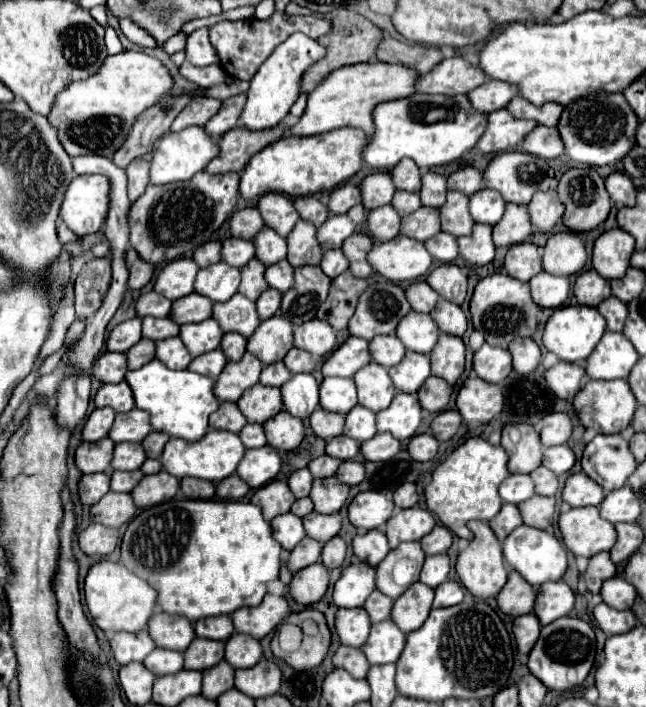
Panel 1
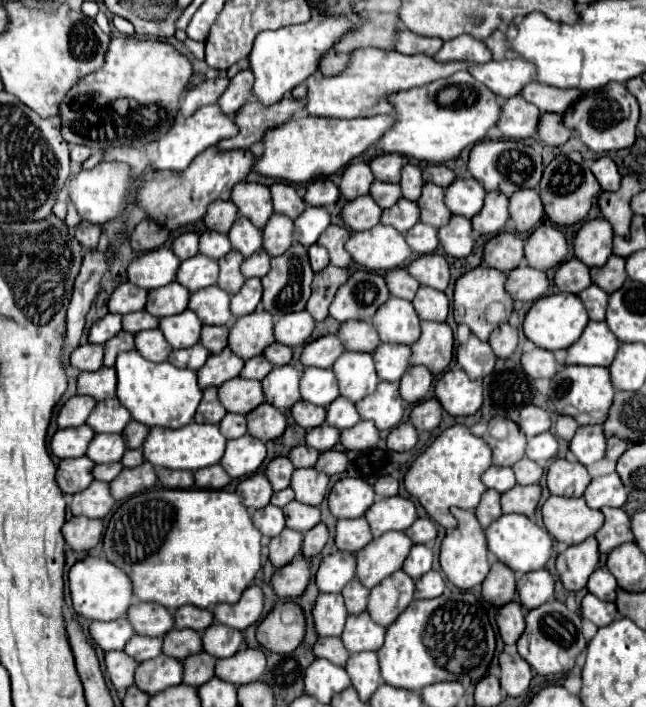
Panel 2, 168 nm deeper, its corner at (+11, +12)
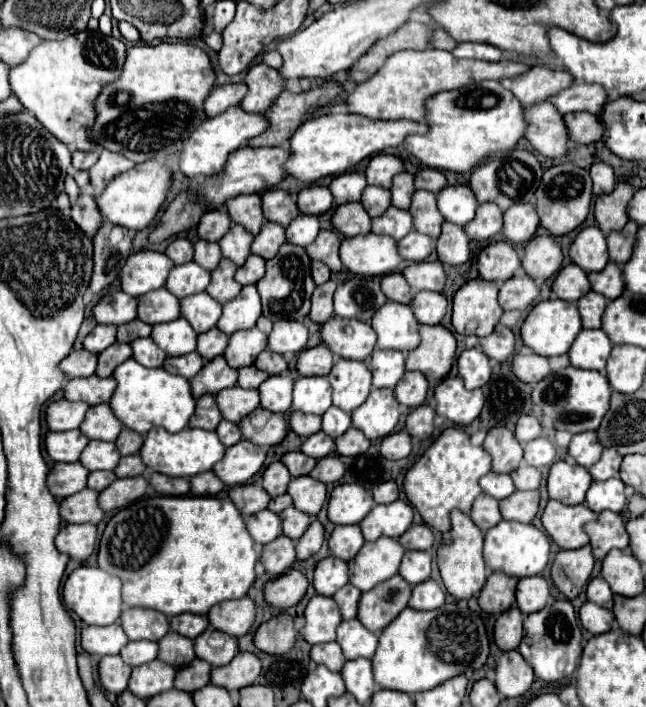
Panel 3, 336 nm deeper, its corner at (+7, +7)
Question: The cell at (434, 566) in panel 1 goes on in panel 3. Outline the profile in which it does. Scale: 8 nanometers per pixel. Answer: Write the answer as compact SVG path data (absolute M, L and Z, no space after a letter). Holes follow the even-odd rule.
M406 551L400 565L400 575L410 585L418 585L430 577L430 569L432 569L432 555L428 551Z

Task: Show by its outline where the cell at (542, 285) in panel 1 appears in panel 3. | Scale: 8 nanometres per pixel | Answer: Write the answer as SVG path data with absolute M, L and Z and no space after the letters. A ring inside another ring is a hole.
M518 275L500 285L498 303L504 311L512 311L512 309L524 311L536 301L538 293L540 293L540 289L530 277Z

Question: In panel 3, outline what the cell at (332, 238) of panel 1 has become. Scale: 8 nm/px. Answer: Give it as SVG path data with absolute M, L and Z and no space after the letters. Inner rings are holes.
M300 213L296 217L296 221L292 221L292 225L286 227L286 241L292 243L292 245L308 245L316 239L320 231L320 223L318 223L318 217L314 215L304 215Z

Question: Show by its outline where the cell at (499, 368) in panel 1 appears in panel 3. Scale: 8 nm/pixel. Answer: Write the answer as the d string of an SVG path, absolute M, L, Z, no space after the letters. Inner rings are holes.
M478 347L466 349L458 357L458 373L464 379L466 389L478 389L486 385L490 379L490 373L492 373L490 359Z

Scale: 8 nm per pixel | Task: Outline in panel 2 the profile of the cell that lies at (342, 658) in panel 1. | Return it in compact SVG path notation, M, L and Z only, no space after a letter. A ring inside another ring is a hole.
M318 638L318 642L314 644L314 654L318 658L326 658L336 666L346 666L350 652L344 648L340 638Z

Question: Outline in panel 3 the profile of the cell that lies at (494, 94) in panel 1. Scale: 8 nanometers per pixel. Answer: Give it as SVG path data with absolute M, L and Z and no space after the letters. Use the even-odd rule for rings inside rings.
M536 65L528 73L522 73L514 79L502 79L500 83L506 89L510 89L524 107L532 107L560 93L560 89L568 89L568 85L572 85L574 79L568 71L554 71Z

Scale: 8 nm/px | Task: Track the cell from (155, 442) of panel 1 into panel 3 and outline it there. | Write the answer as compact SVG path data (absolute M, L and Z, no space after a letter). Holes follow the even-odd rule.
M124 427L122 433L120 433L118 439L116 439L116 447L118 447L118 451L120 451L122 455L134 455L134 453L140 451L142 441L144 441L144 437L142 437L140 433Z

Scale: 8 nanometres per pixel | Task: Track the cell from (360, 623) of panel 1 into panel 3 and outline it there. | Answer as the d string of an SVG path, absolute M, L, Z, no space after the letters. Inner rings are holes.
M314 595L306 609L304 609L304 627L300 629L300 635L310 643L330 643L336 639L336 627L342 621L340 609L334 603L332 597Z

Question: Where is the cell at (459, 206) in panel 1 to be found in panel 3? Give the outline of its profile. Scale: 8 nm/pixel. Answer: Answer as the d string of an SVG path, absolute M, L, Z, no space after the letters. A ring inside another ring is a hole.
M416 191L412 197L412 205L408 209L414 217L414 229L438 239L440 237L440 227L444 223L444 217L440 217L440 211L436 207L436 195L428 191Z

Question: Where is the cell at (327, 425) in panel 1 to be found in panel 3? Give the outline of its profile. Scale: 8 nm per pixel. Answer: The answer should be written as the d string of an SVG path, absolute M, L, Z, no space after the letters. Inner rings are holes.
M292 411L288 423L290 423L290 429L296 435L300 435L302 439L306 439L322 429L322 419L318 415L308 415L308 413L300 413L300 411Z

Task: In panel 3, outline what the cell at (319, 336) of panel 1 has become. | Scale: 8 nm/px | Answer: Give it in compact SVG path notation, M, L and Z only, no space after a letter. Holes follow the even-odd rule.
M276 321L268 335L268 349L274 353L300 353L306 347L308 329L300 321Z

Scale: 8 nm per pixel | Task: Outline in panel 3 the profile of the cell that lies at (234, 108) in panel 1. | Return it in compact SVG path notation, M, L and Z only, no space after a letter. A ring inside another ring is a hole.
M266 63L254 65L246 75L248 95L240 107L248 113L264 113L272 107L272 101L286 89L286 81L280 81L280 73Z

